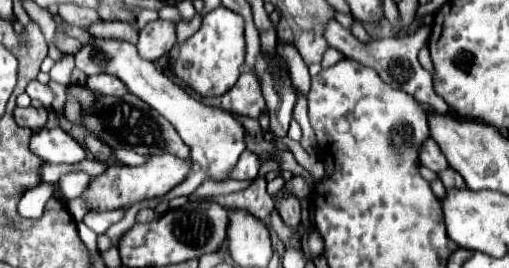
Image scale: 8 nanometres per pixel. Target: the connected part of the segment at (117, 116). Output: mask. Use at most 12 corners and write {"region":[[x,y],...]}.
{"region":[[66,89],[82,125],[110,149],[138,155],[190,149],[138,97]]}

